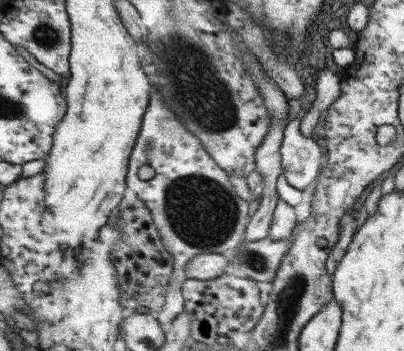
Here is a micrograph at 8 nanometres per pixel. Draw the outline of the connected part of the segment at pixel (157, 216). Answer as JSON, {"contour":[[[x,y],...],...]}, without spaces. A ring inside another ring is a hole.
{"contour":[[[159,95],[155,96],[154,102],[150,102],[150,110],[146,110],[146,122],[142,122],[142,138],[138,139],[138,146],[134,145],[134,158],[130,158],[130,188],[137,194],[139,199],[144,203],[144,206],[151,212],[154,224],[160,234],[161,241],[164,243],[166,250],[172,253],[174,257],[173,271],[172,276],[170,277],[170,282],[168,283],[168,287],[166,287],[165,291],[165,299],[164,299],[164,312],[158,312],[157,315],[154,316],[155,320],[161,324],[163,330],[166,332],[167,328],[172,324],[173,315],[180,315],[184,312],[184,298],[182,296],[182,283],[186,281],[186,272],[184,272],[184,266],[186,263],[194,257],[194,255],[198,254],[208,254],[208,253],[216,253],[216,254],[236,254],[236,249],[241,248],[242,242],[246,242],[246,226],[249,225],[250,222],[250,201],[247,201],[245,198],[242,198],[240,194],[238,194],[237,190],[234,190],[234,185],[232,182],[229,182],[228,174],[216,164],[216,161],[206,152],[205,147],[203,146],[201,139],[197,137],[197,135],[192,134],[180,120],[176,117],[176,114],[173,111],[169,110],[169,107],[165,106],[163,102],[163,98]],[[140,166],[151,166],[154,169],[154,178],[149,181],[142,181],[138,178],[137,173]]]}

